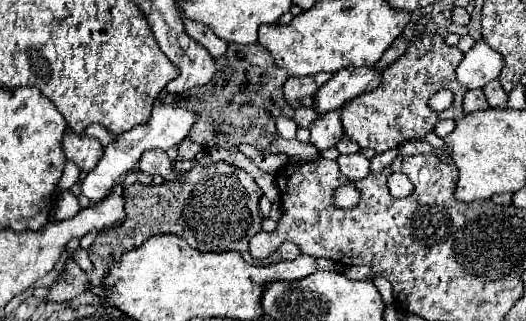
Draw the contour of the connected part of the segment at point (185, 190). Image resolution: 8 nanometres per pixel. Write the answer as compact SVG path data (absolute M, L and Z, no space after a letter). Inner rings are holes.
M194 162L192 170L182 174L182 182L164 182L160 186L134 182L124 188L126 198L126 222L118 228L108 228L96 236L92 246L88 248L90 260L94 262L94 272L84 274L74 260L66 264L66 280L56 282L48 288L48 298L52 302L70 302L78 298L82 292L88 292L94 286L102 284L106 270L110 270L112 260L118 262L124 252L138 248L144 240L156 234L176 234L184 238L192 248L202 252L224 252L236 250L248 264L270 264L280 260L298 258L300 250L294 244L282 244L270 258L264 262L254 260L248 250L250 238L262 228L262 214L258 208L258 200L262 196L256 180L242 168L230 166L224 162L202 166Z

